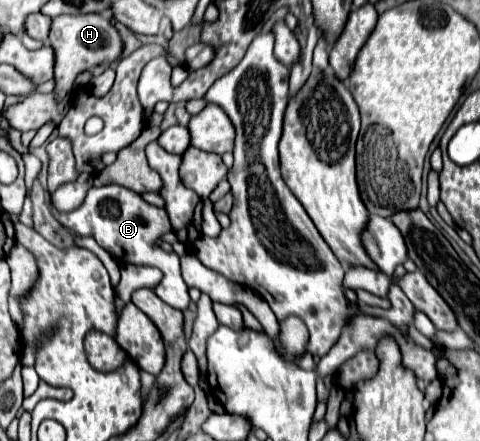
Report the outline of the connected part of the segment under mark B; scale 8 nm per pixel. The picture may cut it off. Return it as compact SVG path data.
M104 186L88 190L88 200L72 212L72 220L58 216L58 222L68 228L76 236L90 236L94 238L104 250L112 252L116 260L130 262L130 264L146 264L162 270L162 282L154 288L154 292L164 300L168 306L176 310L186 310L190 304L188 286L180 276L180 260L175 252L164 252L156 246L158 238L170 232L170 222L166 220L166 212L162 208L146 204L136 192L130 192L122 186Z

